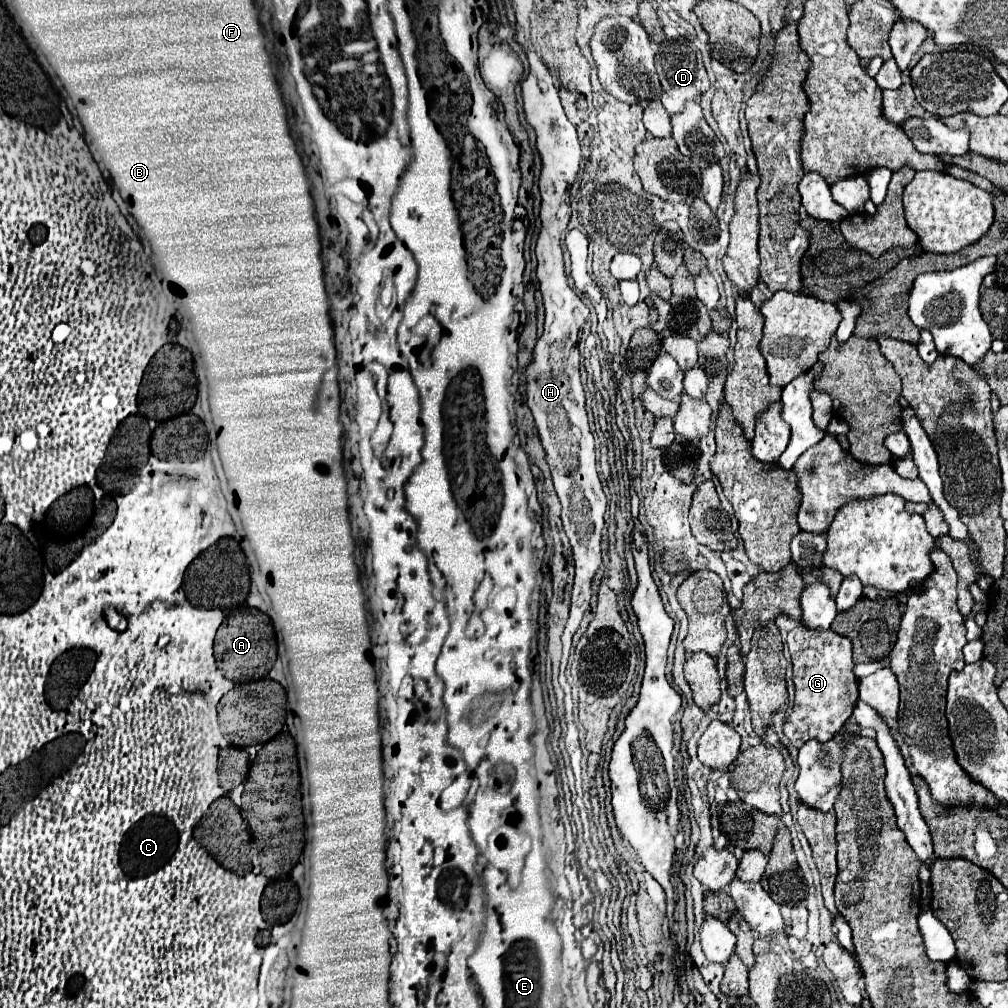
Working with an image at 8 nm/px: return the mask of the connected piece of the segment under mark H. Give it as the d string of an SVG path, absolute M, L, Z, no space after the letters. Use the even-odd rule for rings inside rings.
M530 59L530 75L522 81L522 97L524 97L524 113L528 123L536 129L536 147L542 157L542 173L540 173L542 231L536 243L536 257L538 257L536 277L546 307L544 335L538 339L534 349L534 361L526 369L526 377L528 377L526 395L528 395L528 407L536 421L536 429L546 449L546 461L550 465L552 481L562 503L564 531L570 539L574 563L576 563L572 611L568 625L562 633L564 657L568 657L572 635L576 633L582 615L590 609L592 579L596 571L602 567L600 545L602 545L602 529L604 529L604 513L606 513L606 495L602 491L602 483L596 471L594 437L588 427L588 415L584 407L584 391L580 383L580 367L578 367L580 365L578 339L582 335L590 311L566 281L562 247L560 247L560 235L566 231L572 215L570 187L580 171L582 151L576 137L576 129L566 119L566 113L560 105L554 79L548 67L540 59Z

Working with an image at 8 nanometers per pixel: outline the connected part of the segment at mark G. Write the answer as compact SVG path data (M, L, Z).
M798 625L788 633L788 649L792 657L792 681L796 687L796 697L794 697L794 707L790 715L784 721L784 735L790 739L790 745L800 749L808 739L816 739L818 743L826 743L832 739L840 727L852 717L852 711L858 701L858 679L854 675L854 661L852 661L852 643L834 631L812 631L810 627Z

